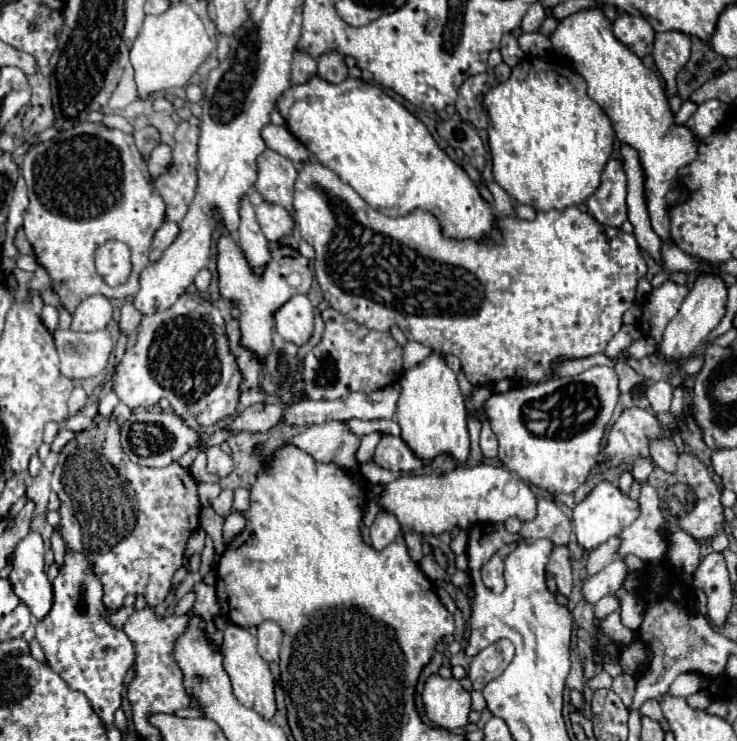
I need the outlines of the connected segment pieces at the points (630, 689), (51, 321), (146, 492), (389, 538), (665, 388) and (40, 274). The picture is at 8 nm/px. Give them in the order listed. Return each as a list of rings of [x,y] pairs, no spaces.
[[[619,674],[619,676],[613,680],[611,690],[623,700],[623,704],[625,704],[627,708],[631,708],[631,704],[633,704],[633,694],[635,694],[635,686],[637,686],[637,682],[635,682],[633,676],[629,676],[629,674]]]
[[[43,306],[43,310],[41,310],[41,320],[43,320],[43,324],[47,326],[47,330],[55,330],[57,328],[57,322],[59,322],[59,310],[55,308],[55,306]]]
[[[99,422],[95,434],[77,434],[59,454],[59,462],[53,472],[51,488],[61,500],[59,508],[59,532],[65,540],[69,552],[85,554],[93,566],[93,574],[103,584],[103,604],[107,608],[123,606],[127,594],[143,596],[147,606],[159,606],[169,588],[171,578],[177,568],[183,566],[185,544],[193,530],[199,528],[199,498],[197,482],[189,470],[181,468],[177,462],[165,468],[145,468],[133,464],[125,458],[119,446],[119,426],[109,422]]]
[[[379,512],[371,526],[371,546],[375,550],[383,550],[397,538],[399,532],[401,532],[401,526],[399,526],[397,518],[393,514]]]
[[[651,380],[649,386],[647,386],[647,400],[651,402],[653,406],[653,412],[659,414],[659,412],[669,412],[669,406],[671,406],[671,392],[673,392],[673,386],[665,380]]]
[[[39,266],[39,268],[33,272],[33,278],[31,278],[29,288],[31,288],[31,290],[41,292],[41,290],[45,290],[45,288],[49,288],[49,286],[51,286],[51,280],[49,280],[47,272],[45,272],[45,270]]]

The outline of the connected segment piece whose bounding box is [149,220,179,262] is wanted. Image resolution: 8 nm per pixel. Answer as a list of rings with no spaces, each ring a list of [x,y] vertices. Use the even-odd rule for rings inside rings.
[[[165,220],[163,226],[155,232],[155,238],[151,242],[151,254],[149,254],[149,258],[155,262],[165,252],[165,248],[177,238],[177,234],[179,234],[179,226],[175,222],[171,222],[171,220]]]

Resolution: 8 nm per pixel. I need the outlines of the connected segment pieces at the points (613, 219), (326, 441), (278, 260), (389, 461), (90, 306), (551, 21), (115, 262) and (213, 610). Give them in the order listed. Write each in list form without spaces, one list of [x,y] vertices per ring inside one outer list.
[[[611,158],[601,176],[599,190],[587,200],[587,210],[599,224],[621,226],[627,220],[627,176],[623,162]]]
[[[327,422],[319,426],[309,426],[303,434],[293,436],[285,444],[305,450],[319,464],[335,464],[343,470],[355,470],[355,450],[359,446],[359,436],[351,434],[343,422]]]
[[[223,234],[217,242],[219,256],[217,256],[217,272],[219,272],[219,290],[223,298],[239,300],[239,324],[241,324],[241,342],[249,350],[253,350],[261,360],[267,360],[273,348],[271,340],[271,326],[273,326],[273,312],[283,306],[295,294],[307,294],[313,282],[313,272],[309,268],[309,260],[303,256],[281,256],[281,254],[299,254],[289,246],[279,246],[271,252],[271,262],[267,270],[257,276],[251,272],[247,260],[243,258],[239,246]]]
[[[383,436],[375,448],[371,462],[391,472],[419,472],[423,468],[423,460],[419,460],[397,436]]]
[[[89,296],[87,300],[83,300],[75,314],[73,314],[73,322],[71,322],[71,330],[75,332],[97,332],[107,328],[109,320],[113,316],[113,308],[109,304],[107,298],[103,296]]]
[[[547,8],[547,10],[545,10],[545,14],[547,14],[547,18],[545,18],[545,22],[541,24],[539,32],[541,32],[541,34],[545,34],[545,36],[551,36],[551,32],[559,26],[559,20],[557,20],[557,18],[553,18],[551,8]]]
[[[109,240],[103,246],[99,246],[95,254],[95,266],[99,276],[109,286],[119,286],[127,282],[127,278],[131,276],[131,260],[127,244],[119,240]]]
[[[199,582],[199,584],[195,584],[193,590],[195,590],[197,598],[195,598],[195,604],[193,604],[191,610],[197,616],[215,616],[215,614],[219,614],[220,605],[217,594],[215,594],[215,586],[207,586],[207,584]]]

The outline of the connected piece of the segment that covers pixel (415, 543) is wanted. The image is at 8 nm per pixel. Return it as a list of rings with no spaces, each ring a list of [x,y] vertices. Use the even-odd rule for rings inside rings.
[[[405,532],[405,542],[407,542],[407,548],[409,548],[409,556],[415,564],[421,562],[423,558],[423,552],[421,552],[421,536],[415,534],[415,532]]]

